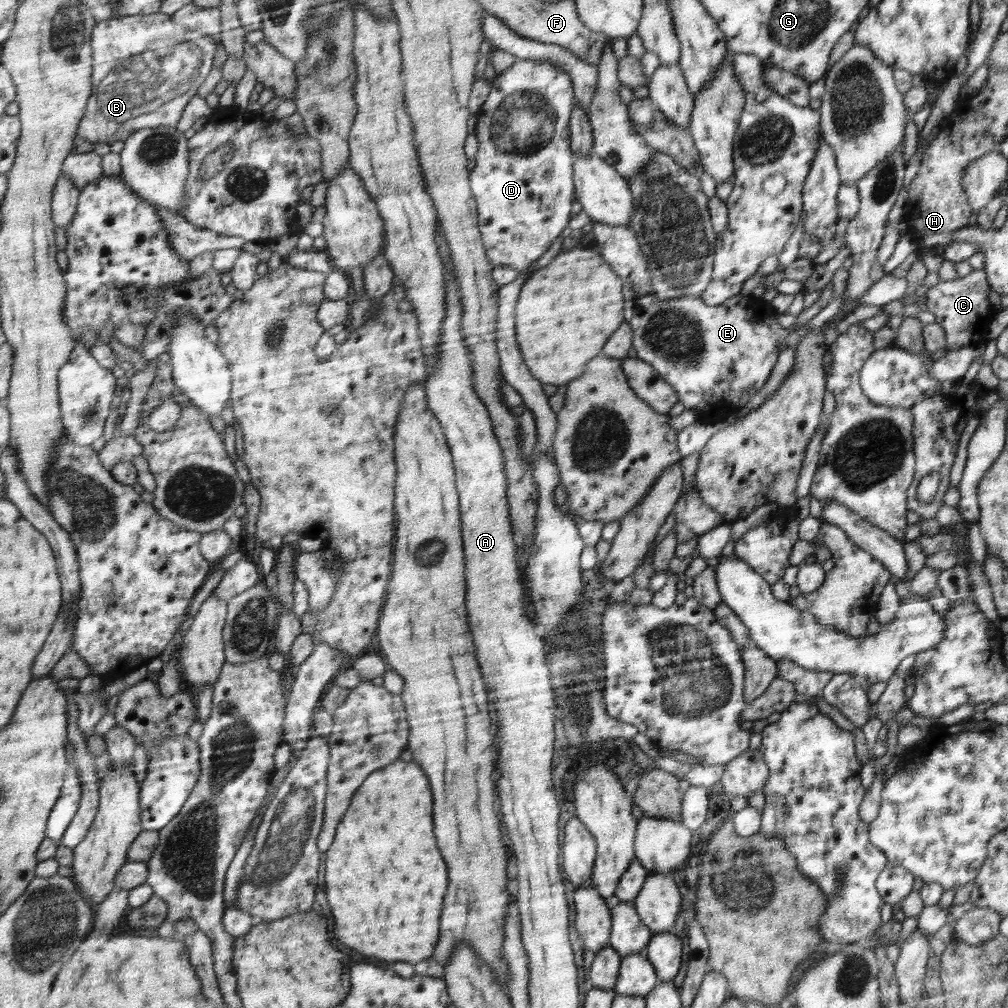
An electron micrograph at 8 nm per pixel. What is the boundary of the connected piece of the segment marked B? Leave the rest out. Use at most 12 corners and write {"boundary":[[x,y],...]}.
{"boundary":[[174,13],[96,25],[80,138],[179,125],[219,41]]}

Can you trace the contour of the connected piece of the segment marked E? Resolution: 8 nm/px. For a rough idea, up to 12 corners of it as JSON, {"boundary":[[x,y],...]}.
{"boundary":[[629,225],[624,276],[635,356],[706,421],[744,409],[788,337],[770,301],[661,299]]}

